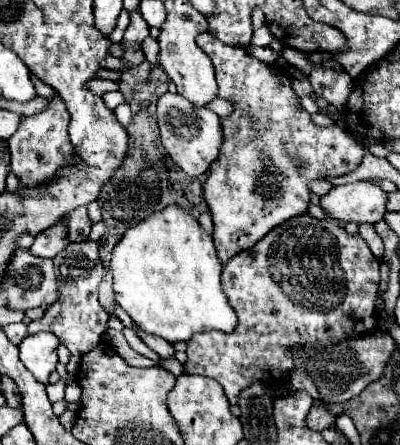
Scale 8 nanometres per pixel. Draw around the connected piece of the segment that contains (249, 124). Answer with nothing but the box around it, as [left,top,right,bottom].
[196,33,366,267]

